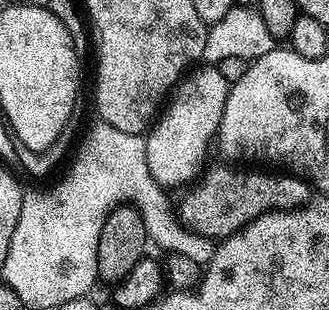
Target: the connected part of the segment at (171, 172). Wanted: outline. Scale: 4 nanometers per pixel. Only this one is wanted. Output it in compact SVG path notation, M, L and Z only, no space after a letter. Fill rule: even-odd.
M216 65L197 66L181 78L144 141L146 165L150 165L150 173L161 187L173 189L180 181L188 183L201 174L205 166L204 158L208 155L208 146L211 143L213 146L220 130L229 86L226 77L222 77L219 66Z

